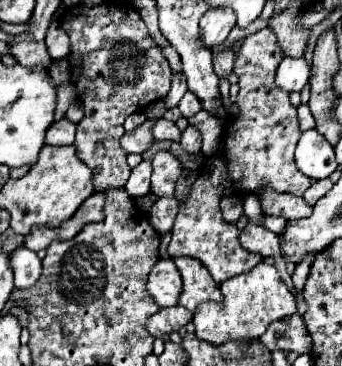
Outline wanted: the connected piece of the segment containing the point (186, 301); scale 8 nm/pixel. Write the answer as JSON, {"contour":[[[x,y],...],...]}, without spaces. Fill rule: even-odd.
{"contour":[[[175,258],[175,264],[183,278],[183,292],[179,298],[179,304],[187,310],[195,310],[201,302],[213,300],[221,302],[223,294],[219,290],[219,284],[209,276],[209,270],[201,264],[197,258]]]}

